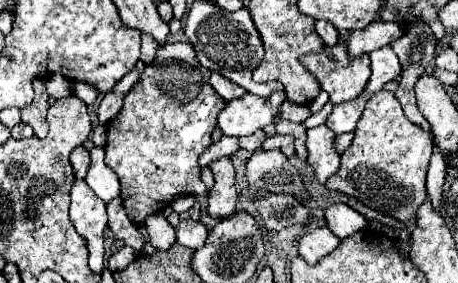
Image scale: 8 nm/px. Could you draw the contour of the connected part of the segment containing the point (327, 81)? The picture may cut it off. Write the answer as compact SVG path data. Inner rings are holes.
M344 36L336 46L326 46L320 54L306 54L302 62L316 76L322 90L330 94L332 104L356 98L364 90L370 74L368 56L348 58Z

